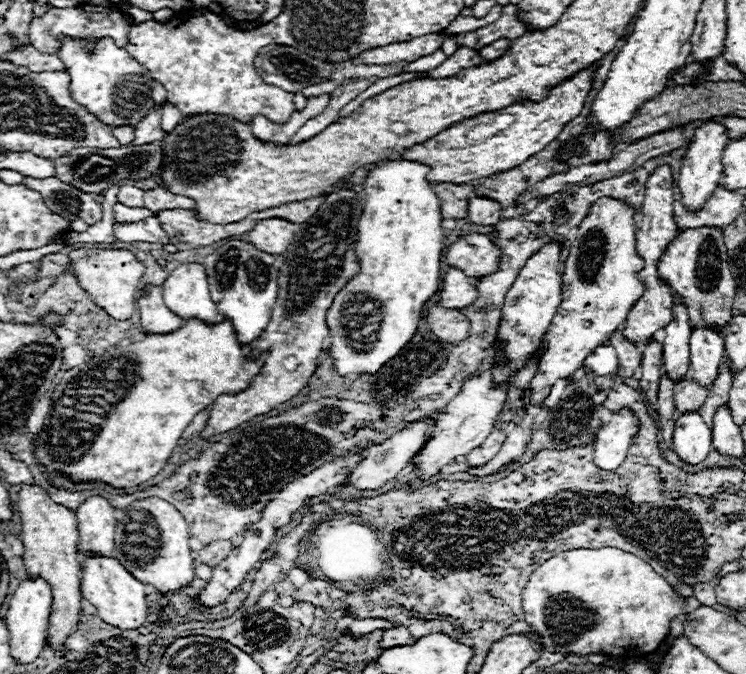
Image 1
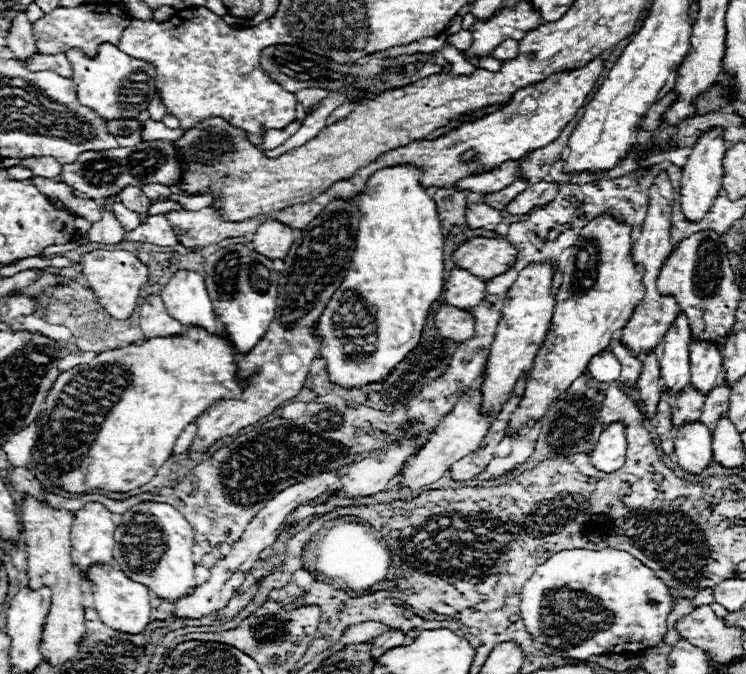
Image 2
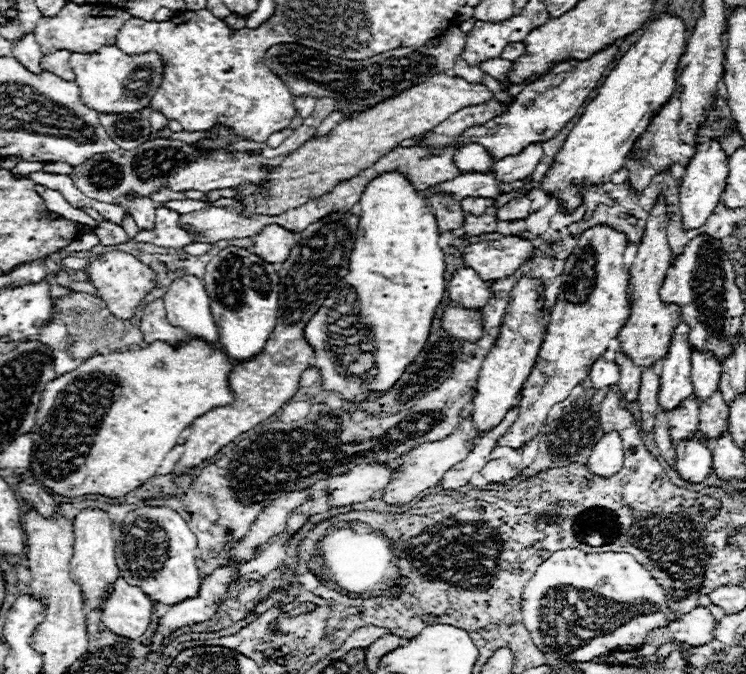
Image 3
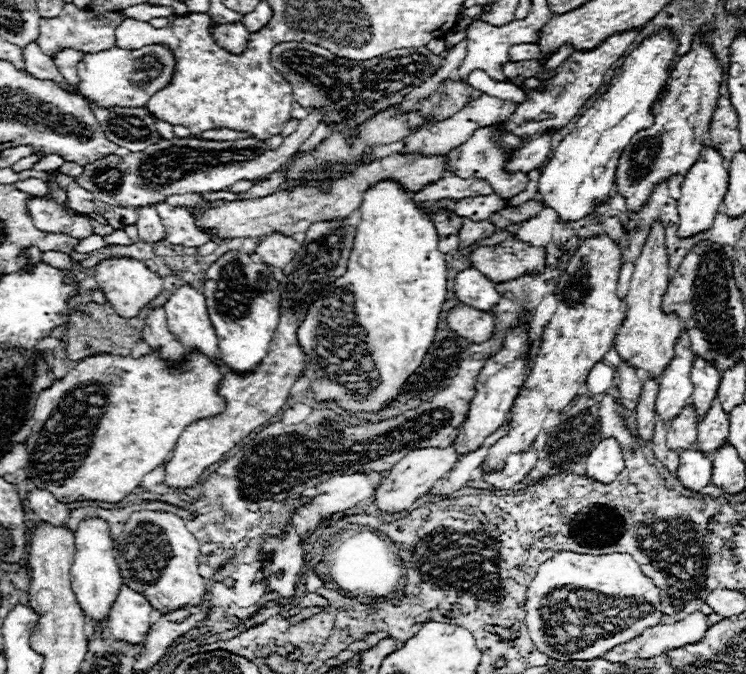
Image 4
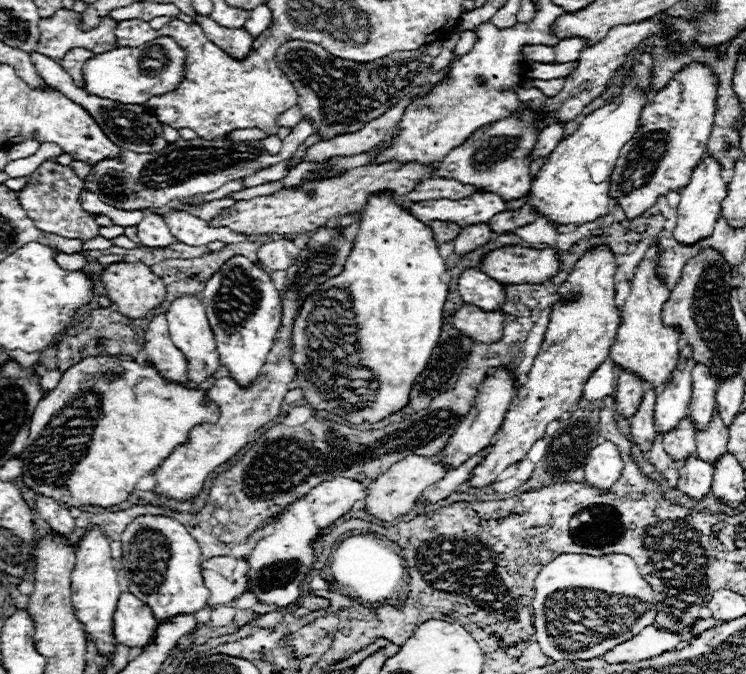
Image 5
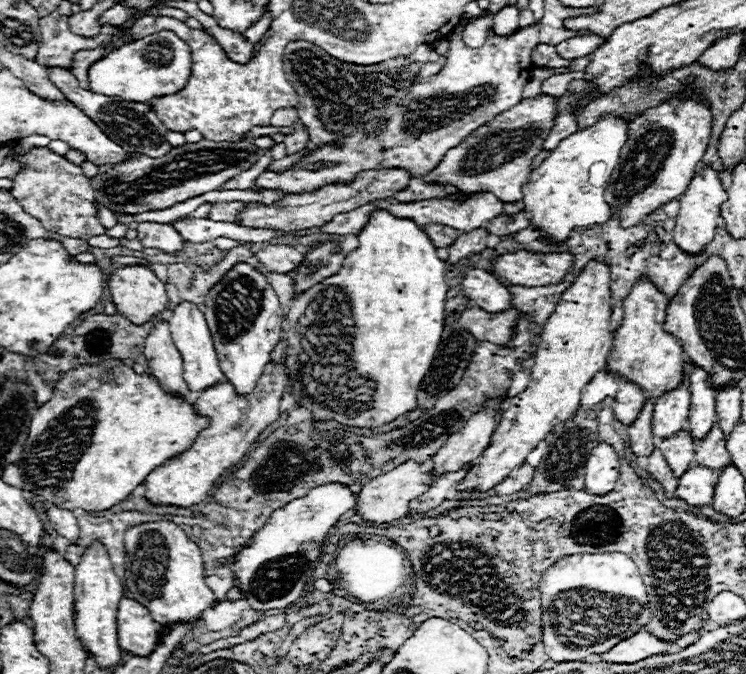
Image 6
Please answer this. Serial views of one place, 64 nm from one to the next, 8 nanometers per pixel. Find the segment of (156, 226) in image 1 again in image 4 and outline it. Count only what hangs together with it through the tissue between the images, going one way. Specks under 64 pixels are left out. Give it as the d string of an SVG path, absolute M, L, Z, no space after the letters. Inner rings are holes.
M158 204L156 206L158 216L162 218L162 224L166 228L166 242L168 244L182 244L182 246L202 246L210 240L226 242L228 238L214 238L208 230L196 226L194 216L188 210L174 208L170 204Z

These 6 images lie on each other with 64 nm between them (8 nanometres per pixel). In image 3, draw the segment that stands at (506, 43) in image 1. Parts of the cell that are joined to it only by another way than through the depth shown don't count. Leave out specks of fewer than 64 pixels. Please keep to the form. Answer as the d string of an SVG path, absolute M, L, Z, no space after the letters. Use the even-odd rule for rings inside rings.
M518 42L518 44L508 44L506 50L504 50L504 54L502 54L502 58L514 62L514 60L518 60L518 58L524 56L524 54L526 54L526 44Z

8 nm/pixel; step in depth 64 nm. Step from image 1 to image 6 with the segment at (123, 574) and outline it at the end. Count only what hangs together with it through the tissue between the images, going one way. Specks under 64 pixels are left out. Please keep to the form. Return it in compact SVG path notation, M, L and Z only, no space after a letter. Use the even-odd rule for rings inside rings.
M122 598L118 606L118 644L134 656L148 656L160 640L162 626L154 622L148 610L132 598Z

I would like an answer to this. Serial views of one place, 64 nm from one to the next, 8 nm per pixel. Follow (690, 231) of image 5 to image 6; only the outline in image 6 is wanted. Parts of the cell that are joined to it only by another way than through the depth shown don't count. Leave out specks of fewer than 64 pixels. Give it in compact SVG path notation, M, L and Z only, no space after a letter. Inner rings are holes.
M704 168L692 178L690 186L680 196L680 214L676 218L676 228L674 228L674 242L678 244L678 248L684 248L690 254L700 254L710 244L720 224L720 206L724 204L724 200L726 192L722 188L718 174L712 168Z

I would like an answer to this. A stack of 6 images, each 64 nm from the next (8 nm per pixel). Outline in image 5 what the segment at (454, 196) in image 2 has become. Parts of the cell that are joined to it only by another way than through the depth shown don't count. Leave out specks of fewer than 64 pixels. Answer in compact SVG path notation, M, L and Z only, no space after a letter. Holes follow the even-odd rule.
M440 220L430 222L430 228L432 228L432 232L434 232L434 240L436 240L436 244L444 244L444 242L456 240L456 236L460 234L460 228L458 228L456 224L440 222Z

